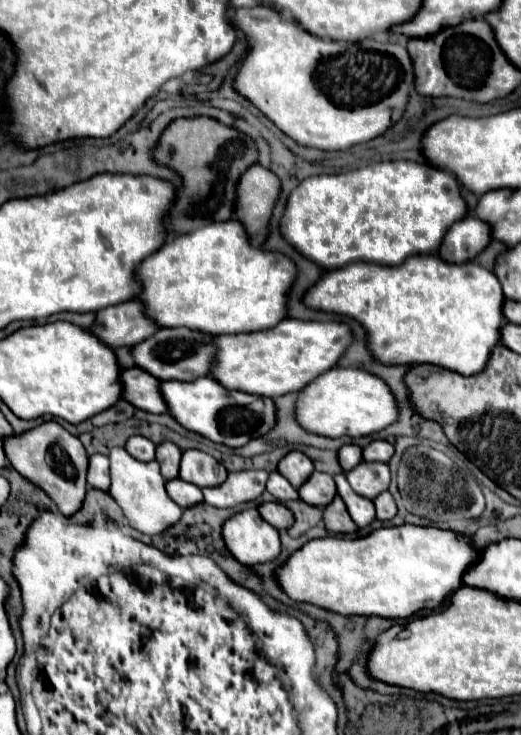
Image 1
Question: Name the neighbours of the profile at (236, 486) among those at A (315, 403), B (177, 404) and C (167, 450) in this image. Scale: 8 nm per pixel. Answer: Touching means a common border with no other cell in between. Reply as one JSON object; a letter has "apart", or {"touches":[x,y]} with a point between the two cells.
{"A":"apart","B":"apart","C":"apart"}

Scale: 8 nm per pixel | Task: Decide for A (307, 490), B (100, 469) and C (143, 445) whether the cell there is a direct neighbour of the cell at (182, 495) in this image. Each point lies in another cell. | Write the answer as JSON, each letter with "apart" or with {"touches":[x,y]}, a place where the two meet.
{"A":"apart","B":"apart","C":"apart"}

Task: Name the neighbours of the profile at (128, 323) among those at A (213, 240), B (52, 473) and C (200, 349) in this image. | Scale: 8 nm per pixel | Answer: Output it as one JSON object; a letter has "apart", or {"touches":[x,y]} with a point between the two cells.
{"A":{"touches":[144,312]},"B":"apart","C":{"touches":[145,339]}}

